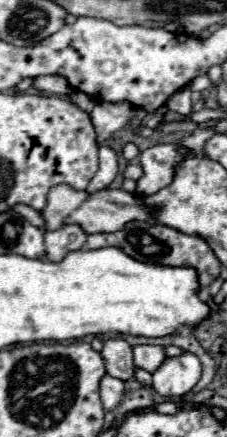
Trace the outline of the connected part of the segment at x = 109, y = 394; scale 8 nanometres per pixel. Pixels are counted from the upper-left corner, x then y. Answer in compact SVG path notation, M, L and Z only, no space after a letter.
M104 374L100 380L100 398L106 410L114 410L124 394L124 382L116 380L114 376Z

